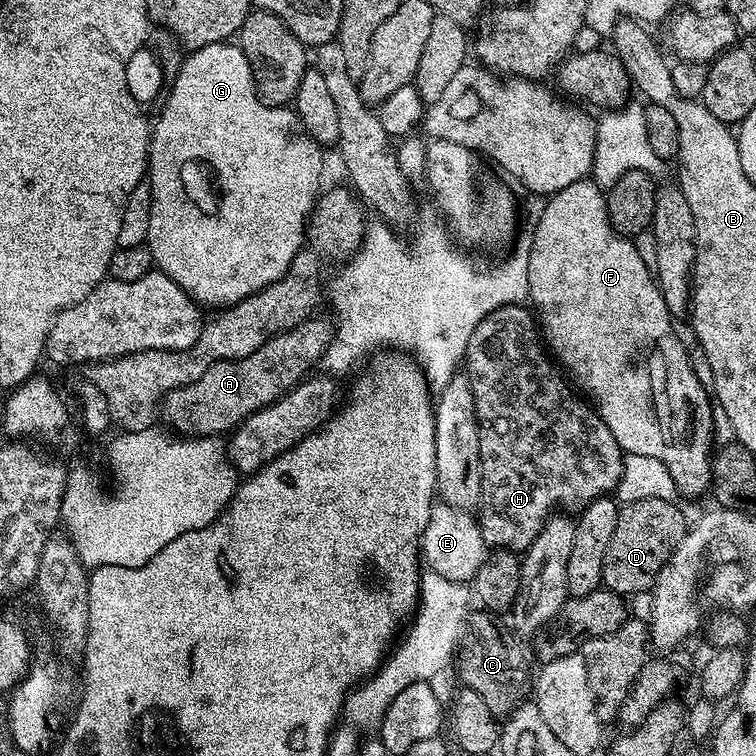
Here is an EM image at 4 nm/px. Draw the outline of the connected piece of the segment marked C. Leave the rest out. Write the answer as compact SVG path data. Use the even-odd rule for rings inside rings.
M480 615L484 616L467 621L462 643L454 656L454 668L456 666L460 671L459 683L479 694L486 701L486 706L490 706L490 714L504 718L525 699L524 687L530 684L528 660L514 641L504 637L503 630L492 621L495 619L491 615Z

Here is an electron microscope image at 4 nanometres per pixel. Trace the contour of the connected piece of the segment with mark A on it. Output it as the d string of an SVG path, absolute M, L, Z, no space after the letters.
M309 318L303 320L298 326L294 326L288 332L280 332L277 336L272 336L254 354L243 356L237 360L219 360L214 362L204 371L197 380L191 380L188 384L183 384L181 388L170 390L164 395L162 401L162 420L169 429L183 430L188 434L212 434L215 428L235 426L240 421L245 420L250 414L254 414L258 409L272 404L275 400L285 396L288 391L295 388L301 380L305 379L306 373L321 363L324 351L328 349L328 344L332 341L333 325L324 320Z

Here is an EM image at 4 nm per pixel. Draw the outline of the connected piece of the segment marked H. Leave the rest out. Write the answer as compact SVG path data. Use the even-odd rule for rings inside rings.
M509 304L502 308L496 308L493 312L482 317L476 329L470 334L468 346L464 350L463 367L470 382L470 390L474 394L474 410L476 411L476 425L478 426L478 450L480 451L480 477L482 478L482 494L478 505L478 521L482 532L484 543L489 549L505 548L507 552L517 554L524 553L527 548L538 538L542 526L548 521L549 516L557 511L561 504L561 509L579 510L586 507L590 501L598 496L605 496L615 489L620 483L622 470L624 469L624 458L626 453L618 446L614 434L610 434L610 426L602 422L602 418L597 415L595 407L587 399L578 397L572 393L573 385L567 379L561 380L562 372L554 363L553 357L546 351L546 345L542 339L542 333L534 319L533 313L527 307L520 304Z

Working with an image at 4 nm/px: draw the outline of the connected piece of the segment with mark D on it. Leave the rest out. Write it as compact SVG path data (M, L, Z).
M642 498L620 508L610 546L604 555L602 584L605 589L619 594L651 589L656 583L656 575L686 531L686 517L676 506L673 501L662 498Z

